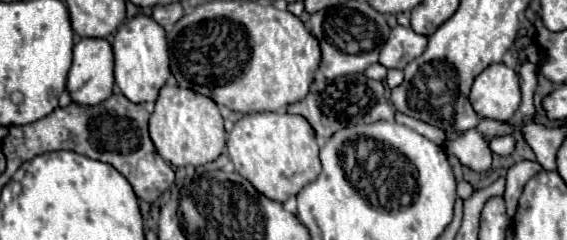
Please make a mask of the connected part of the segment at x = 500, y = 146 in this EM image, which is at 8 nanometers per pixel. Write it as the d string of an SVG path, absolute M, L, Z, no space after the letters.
M499 136L491 140L491 150L497 154L511 154L515 150L515 138L513 136Z

